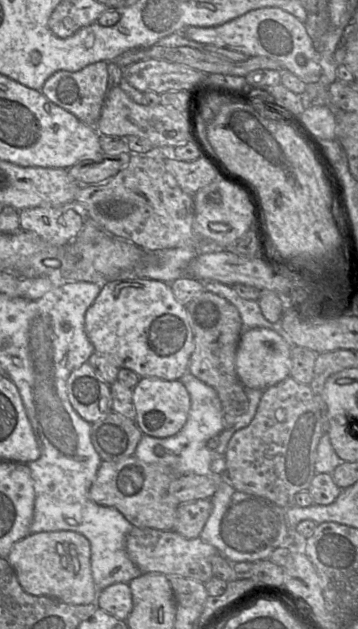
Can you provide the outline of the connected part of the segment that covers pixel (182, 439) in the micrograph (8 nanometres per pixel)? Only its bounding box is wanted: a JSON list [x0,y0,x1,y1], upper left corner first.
[133,371,263,475]

